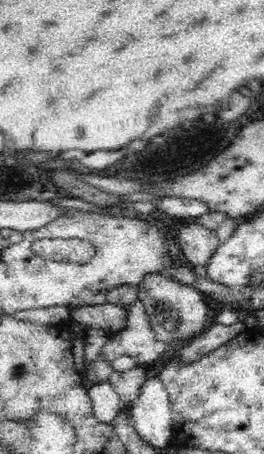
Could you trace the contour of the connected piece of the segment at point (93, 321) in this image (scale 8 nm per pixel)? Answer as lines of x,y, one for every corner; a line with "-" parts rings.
105,303
105,305
87,305
79,309
71,309
71,319
85,325
89,331
117,333
127,327
127,311
121,305

